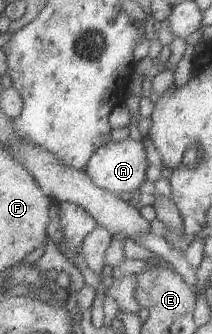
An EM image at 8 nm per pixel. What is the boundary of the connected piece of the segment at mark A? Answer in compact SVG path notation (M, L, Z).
M125 137L121 142L110 142L99 148L98 152L89 160L86 167L87 175L99 186L110 192L121 194L121 192L132 192L133 194L141 188L148 180L149 154L145 148L145 140L133 140Z

